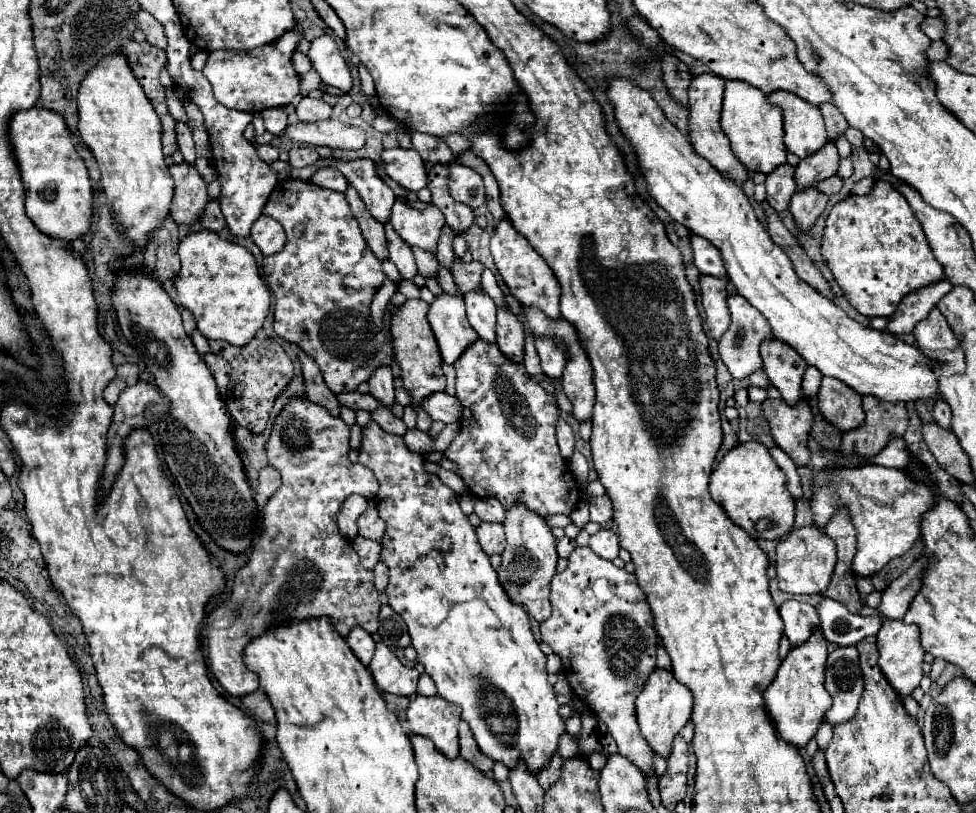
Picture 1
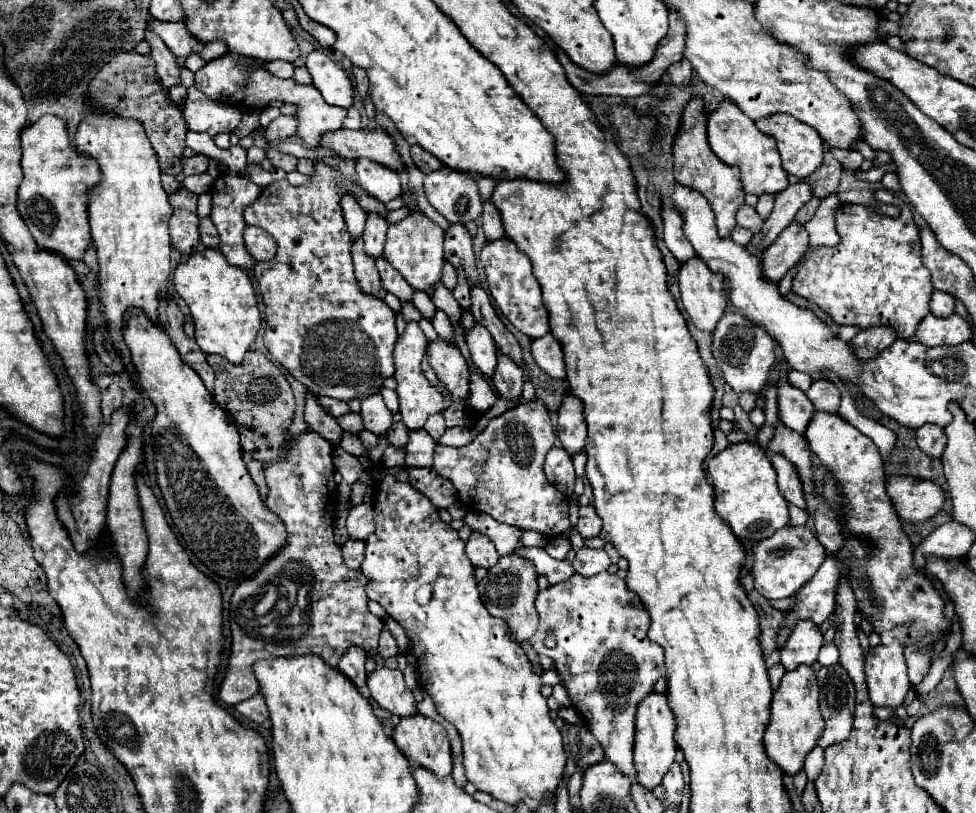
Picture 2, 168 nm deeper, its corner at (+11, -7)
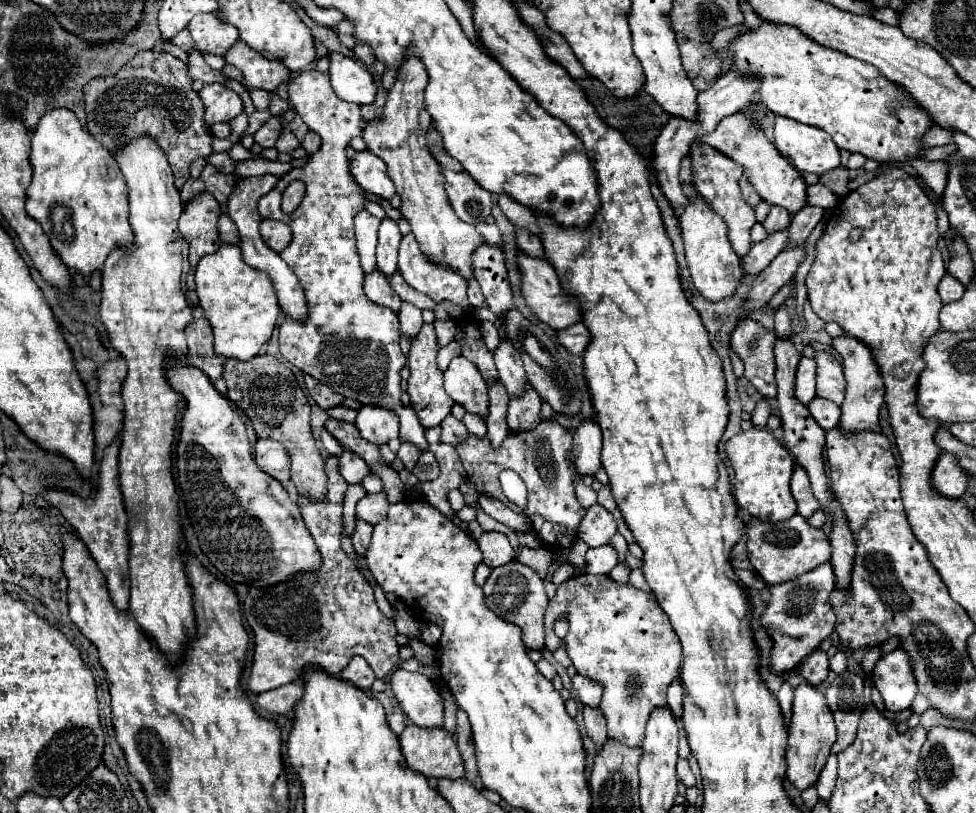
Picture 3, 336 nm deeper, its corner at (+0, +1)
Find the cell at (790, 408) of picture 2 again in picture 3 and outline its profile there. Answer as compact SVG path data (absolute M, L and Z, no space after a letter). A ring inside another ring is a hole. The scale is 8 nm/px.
M816 396L816 398L808 404L808 410L810 410L810 414L814 416L814 420L816 420L824 430L834 428L834 426L838 424L838 420L840 420L840 408L838 408L834 402L826 400L826 398L818 398L818 396Z

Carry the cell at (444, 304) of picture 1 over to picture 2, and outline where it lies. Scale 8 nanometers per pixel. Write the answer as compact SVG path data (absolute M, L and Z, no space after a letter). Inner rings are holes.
M441 338L437 342L431 342L427 348L429 362L439 378L439 382L445 386L445 390L451 394L453 400L467 400L469 396L469 370L463 354L457 346L443 342Z

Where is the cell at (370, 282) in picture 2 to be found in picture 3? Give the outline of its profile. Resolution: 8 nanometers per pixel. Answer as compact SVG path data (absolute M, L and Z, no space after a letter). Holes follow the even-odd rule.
M374 268L374 272L370 272L370 274L366 274L366 278L364 278L364 292L366 292L366 296L372 302L388 306L394 312L400 310L402 300L398 300L398 294L390 288L388 278L382 276L382 272L378 272L378 268Z

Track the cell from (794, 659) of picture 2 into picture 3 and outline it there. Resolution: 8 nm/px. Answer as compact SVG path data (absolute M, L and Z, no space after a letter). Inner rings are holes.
M814 648L814 652L810 652L802 658L802 664L798 666L798 670L806 682L818 686L828 676L828 654L826 654L826 650Z

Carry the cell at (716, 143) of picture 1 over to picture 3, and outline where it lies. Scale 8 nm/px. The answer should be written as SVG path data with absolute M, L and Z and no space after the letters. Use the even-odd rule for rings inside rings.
M696 144L694 148L690 148L690 162L692 162L692 186L694 190L708 200L708 204L712 206L714 212L718 212L722 216L722 220L728 226L728 240L734 248L734 252L738 256L744 256L752 242L750 242L750 228L756 224L756 216L754 210L744 202L738 180L744 172L742 166L738 166L734 160L730 160L728 156L724 156L722 152L718 152L716 148L708 146L708 144Z

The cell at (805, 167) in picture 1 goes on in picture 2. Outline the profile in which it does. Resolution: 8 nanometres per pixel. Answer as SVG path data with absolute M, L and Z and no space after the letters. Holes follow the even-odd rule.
M805 182L799 184L791 184L787 190L779 192L775 196L775 208L771 212L771 216L765 220L763 228L759 234L753 236L751 244L757 250L765 250L767 246L771 246L775 242L775 238L791 224L791 220L795 218L797 210L801 206L805 206L811 200L811 188Z

